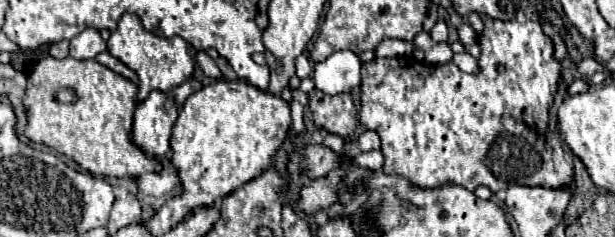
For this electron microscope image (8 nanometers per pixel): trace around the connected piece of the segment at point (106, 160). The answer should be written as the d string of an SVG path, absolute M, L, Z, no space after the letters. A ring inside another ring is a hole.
M45 56L37 62L37 66L27 76L27 88L23 96L23 108L27 116L27 126L23 130L23 136L35 144L45 144L67 158L75 160L81 168L95 176L133 176L137 178L143 172L159 172L161 164L159 160L147 158L133 142L131 142L131 124L133 124L133 112L135 112L135 94L137 86L125 80L123 76L115 74L113 70L105 68L97 60L75 60L75 58L63 58L57 60L53 56ZM59 88L71 88L77 94L77 100L73 104L61 104L53 98L53 92Z

